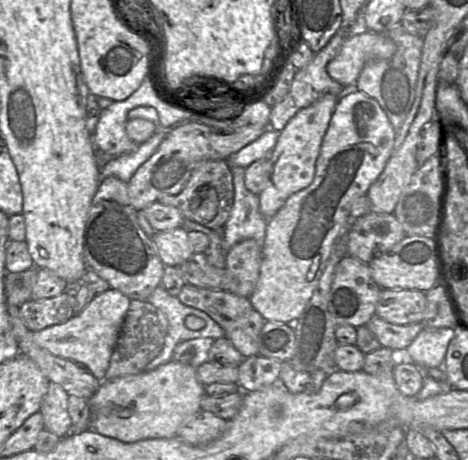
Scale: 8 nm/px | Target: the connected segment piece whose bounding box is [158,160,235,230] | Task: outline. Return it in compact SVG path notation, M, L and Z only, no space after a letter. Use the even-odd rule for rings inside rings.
M206 160L195 165L188 182L180 193L163 195L159 197L158 202L176 207L187 220L212 230L222 230L230 216L234 194L233 174L228 162L226 160ZM202 187L214 188L218 196L217 214L210 221L203 220L190 210L192 199Z

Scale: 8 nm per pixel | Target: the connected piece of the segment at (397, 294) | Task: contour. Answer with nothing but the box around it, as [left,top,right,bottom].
[375,289,427,325]

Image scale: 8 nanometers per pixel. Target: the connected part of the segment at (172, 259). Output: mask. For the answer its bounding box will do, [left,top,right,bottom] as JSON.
[152,227,194,267]

